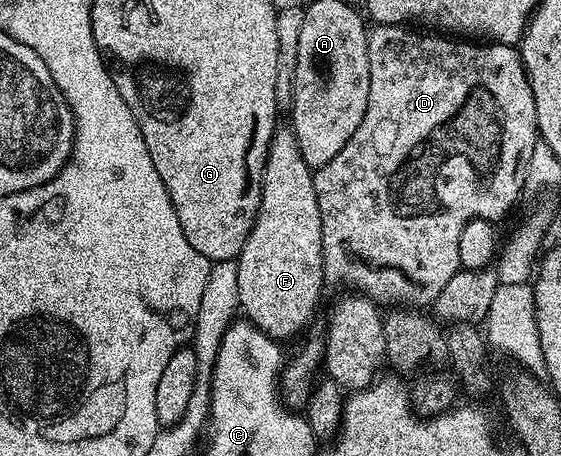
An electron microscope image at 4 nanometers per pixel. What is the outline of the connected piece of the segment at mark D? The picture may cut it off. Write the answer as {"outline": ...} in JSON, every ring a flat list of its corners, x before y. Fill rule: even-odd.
{"outline":[[378,24,367,33,368,40,368,76,370,83,368,84,368,108,364,112,364,120,360,120,360,128,356,128,356,132,352,132,352,140,348,140,348,144,344,144,344,148,340,148,340,152,336,152,336,156,332,156,332,160,328,160,328,164,317,167,313,171,314,187,316,188,316,204,320,204,320,228,322,229,322,280,327,287,330,286,350,286,346,288,356,288,357,293,364,294,373,302,377,302,386,308,426,308,433,303,436,296,440,296,440,292,444,288,444,284,448,284,448,280,452,280,452,276,460,268,460,232,464,232,464,224,468,224,474,218,483,218,489,222,497,223,498,218,502,218,514,206,514,201,521,196,522,190,527,189,526,173,530,167,532,160,532,152,536,148,536,144,540,140,538,132,538,121,536,120,536,100,532,96,532,88,528,82,526,69,522,63,522,55,515,47,505,46,503,42,490,42,482,44,486,46,477,46,474,40,459,40,454,36,439,36,434,32,426,32,430,34,417,34,414,28,407,28,402,24],[411,282,410,294,398,295,402,286,406,286]]}

